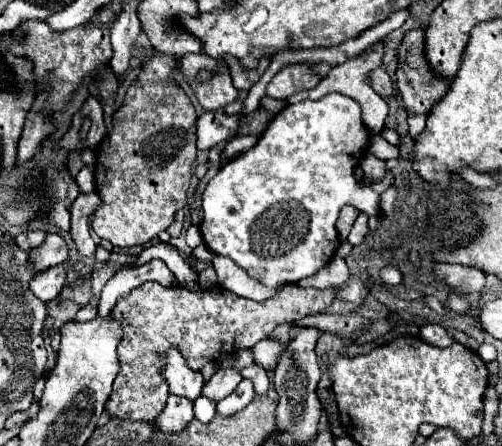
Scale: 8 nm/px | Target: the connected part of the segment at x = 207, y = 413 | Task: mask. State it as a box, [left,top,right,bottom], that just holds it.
[194,396,216,424]

